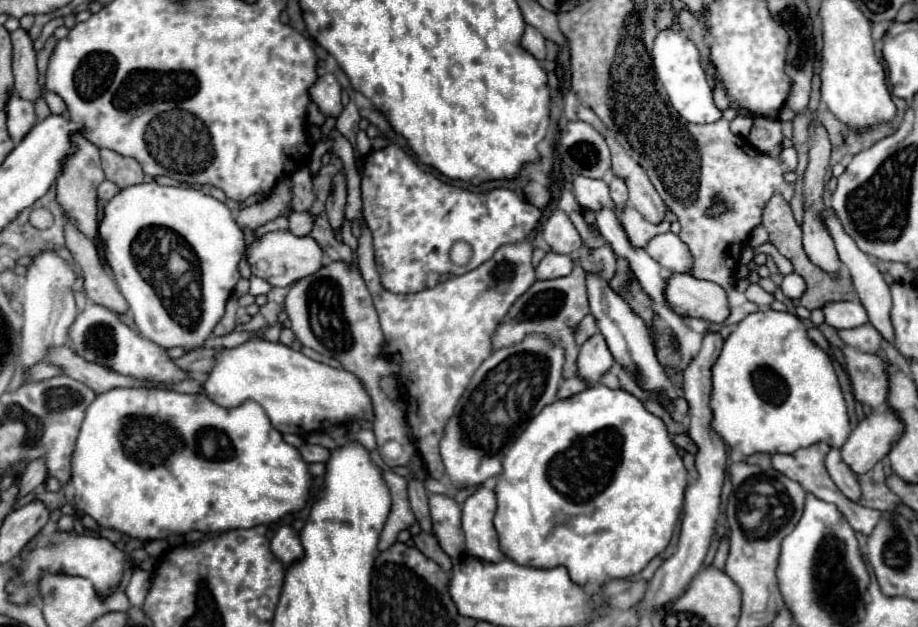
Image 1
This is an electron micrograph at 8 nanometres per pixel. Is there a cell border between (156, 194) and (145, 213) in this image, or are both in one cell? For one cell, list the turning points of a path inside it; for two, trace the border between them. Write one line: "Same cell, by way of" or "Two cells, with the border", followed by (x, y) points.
Same cell, by way of (156, 207)

